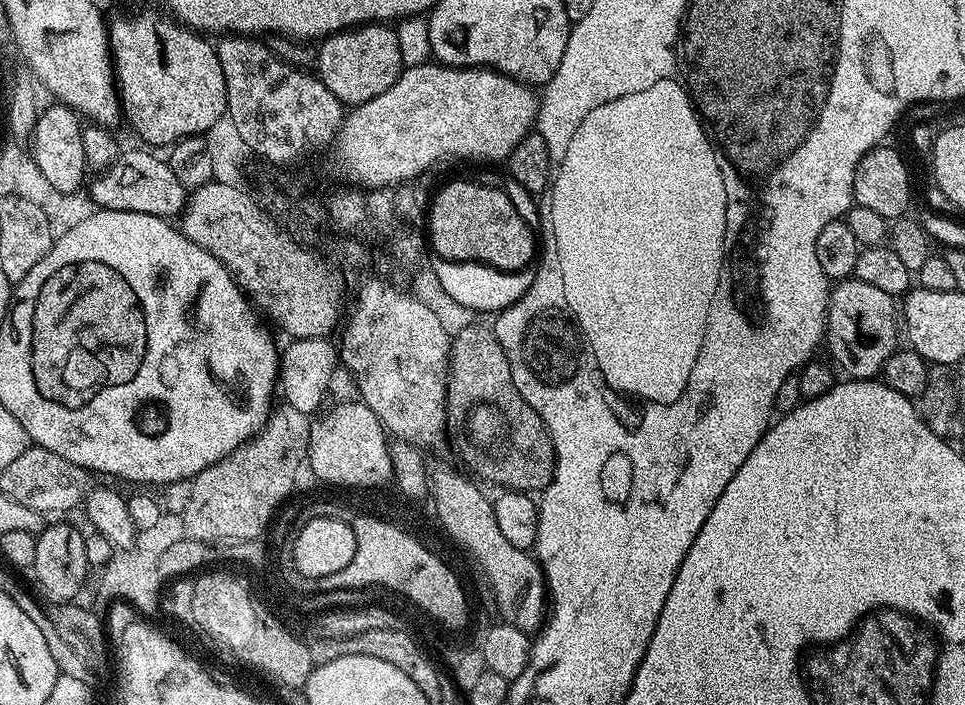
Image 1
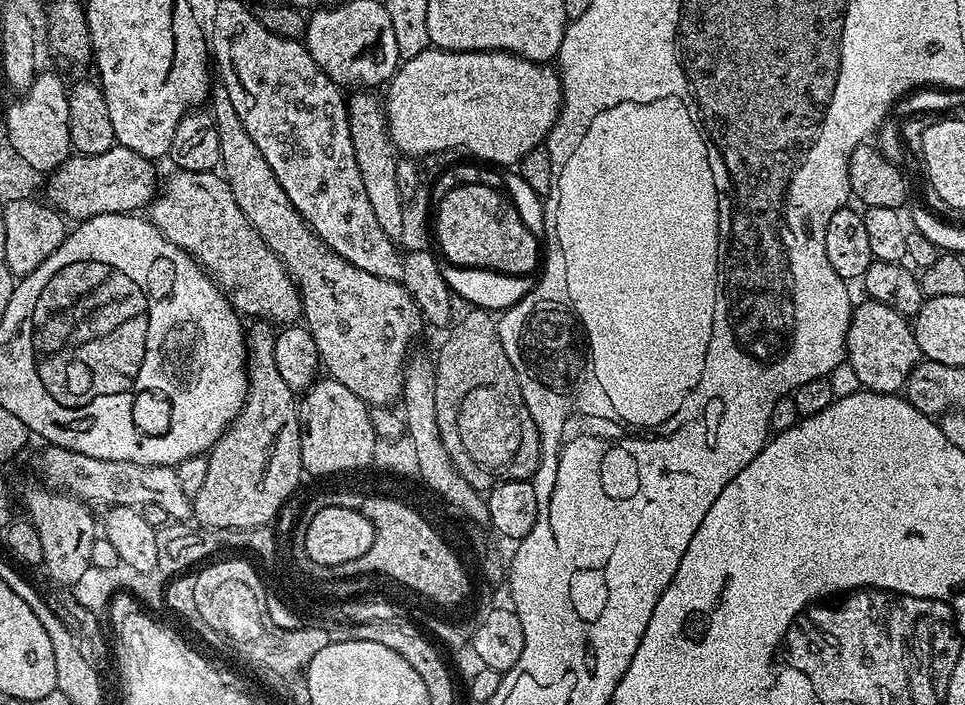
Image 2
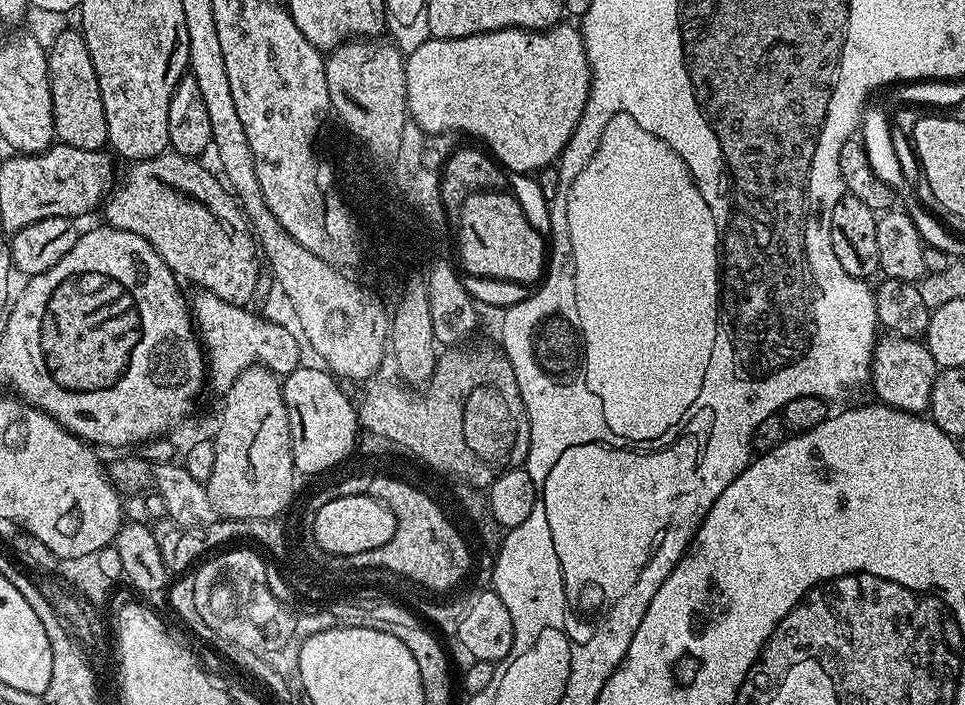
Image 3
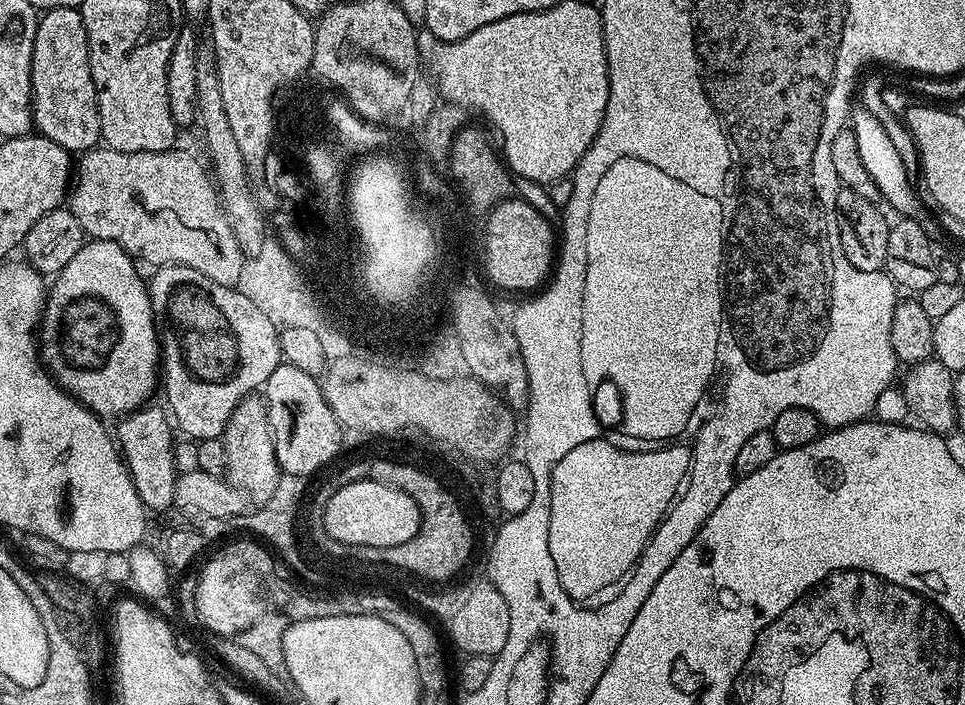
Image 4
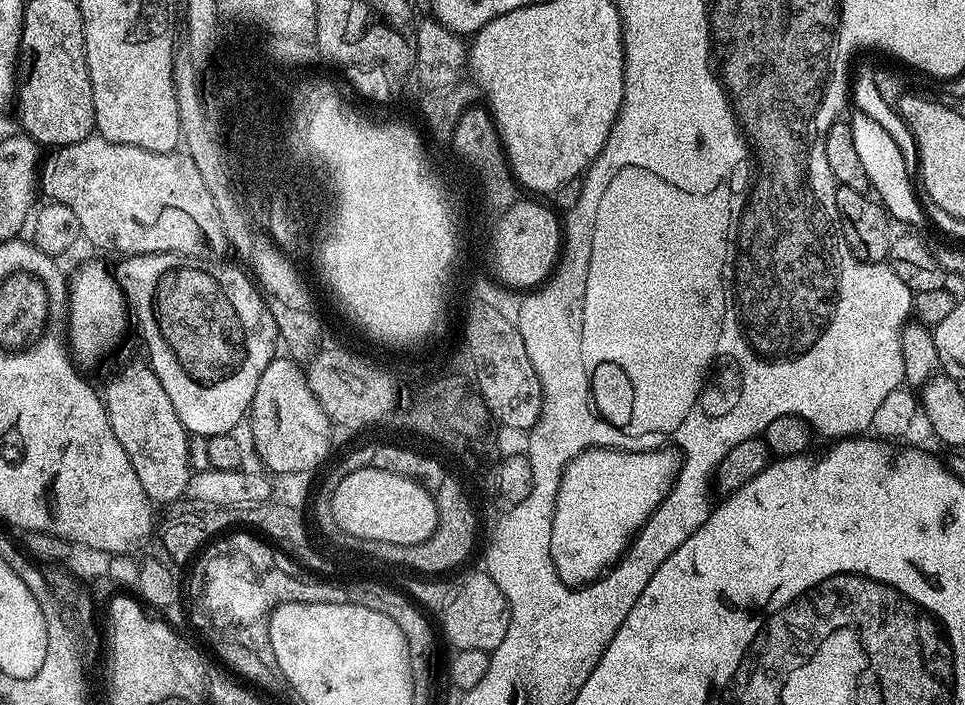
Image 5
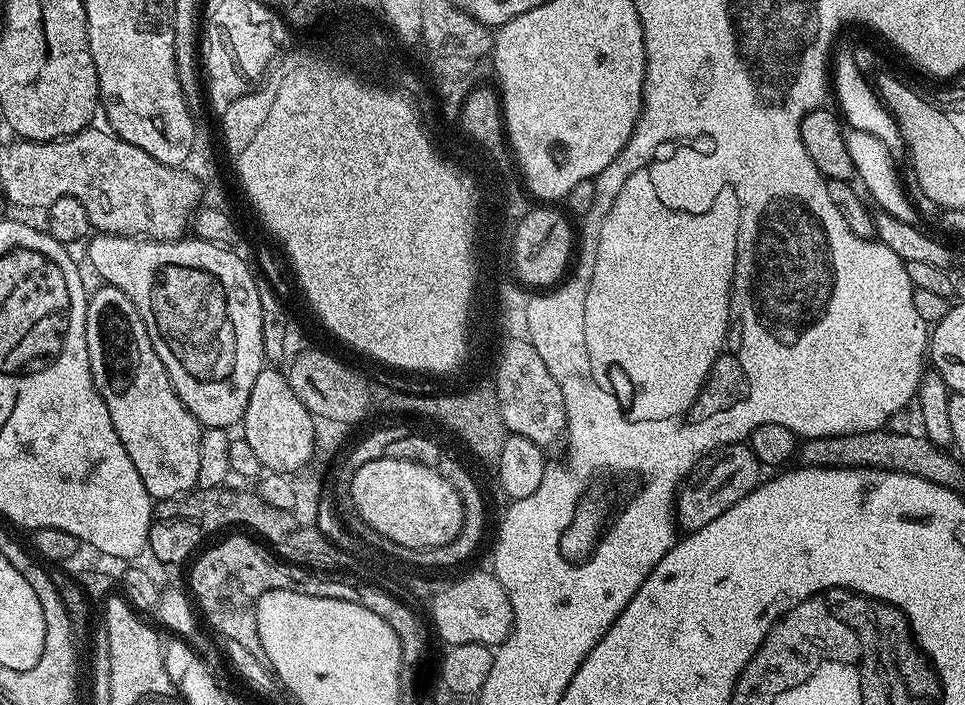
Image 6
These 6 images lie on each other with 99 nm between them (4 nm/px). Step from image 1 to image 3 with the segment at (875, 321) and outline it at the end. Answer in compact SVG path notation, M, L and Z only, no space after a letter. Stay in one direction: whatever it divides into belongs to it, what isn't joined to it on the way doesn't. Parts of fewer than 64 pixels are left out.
M891 334L881 335L877 339L876 348L872 351L870 388L876 391L875 399L879 403L889 404L903 412L927 413L937 375L938 369L927 343Z

